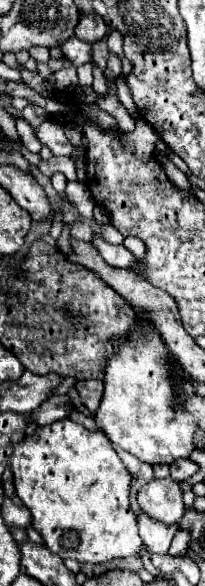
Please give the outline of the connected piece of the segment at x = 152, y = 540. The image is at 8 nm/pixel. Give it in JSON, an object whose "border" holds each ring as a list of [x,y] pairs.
{"border":[[[140,514],[138,516],[138,528],[140,528],[140,538],[146,544],[146,548],[152,554],[168,554],[170,542],[178,530],[176,524],[160,524],[158,520],[152,520],[150,516]]]}

